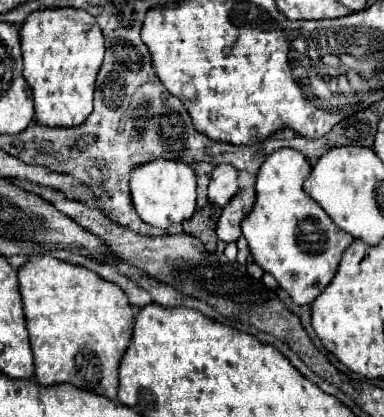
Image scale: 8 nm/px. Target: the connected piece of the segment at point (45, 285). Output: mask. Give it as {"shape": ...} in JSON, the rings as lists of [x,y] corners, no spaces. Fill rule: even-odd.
{"shape":[[[31,255],[19,269],[19,291],[33,351],[35,379],[41,385],[71,383],[75,387],[95,391],[109,399],[117,397],[117,361],[129,345],[129,333],[133,327],[133,307],[127,301],[121,287],[105,281],[97,273],[71,265],[49,255]]]}

